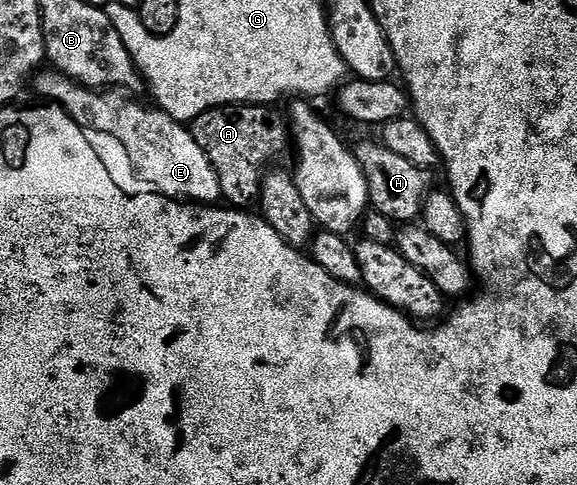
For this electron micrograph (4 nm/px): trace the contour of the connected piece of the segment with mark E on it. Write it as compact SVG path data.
M42 71L33 78L32 86L42 97L47 97L47 102L53 103L57 108L64 110L72 119L91 126L96 131L104 131L112 135L123 145L124 151L128 153L128 159L132 159L132 167L140 179L155 188L163 197L181 199L186 203L215 204L222 197L219 179L216 176L215 168L208 161L207 155L201 150L196 139L190 134L189 128L183 122L172 119L163 109L149 107L145 109L138 101L129 101L127 94L122 91L99 91L97 89L86 89L78 85L71 77L65 77L57 71Z

